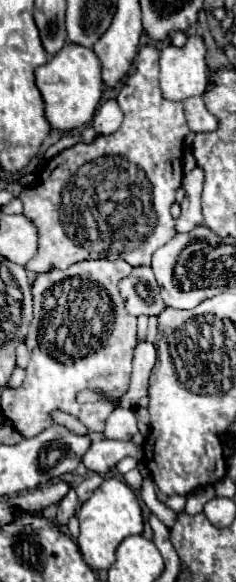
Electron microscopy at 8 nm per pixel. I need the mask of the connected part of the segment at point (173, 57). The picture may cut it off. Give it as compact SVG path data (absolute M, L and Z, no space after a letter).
M188 37L186 47L176 49L166 45L160 51L160 89L170 101L186 101L190 97L200 97L206 91L206 47L200 37Z

